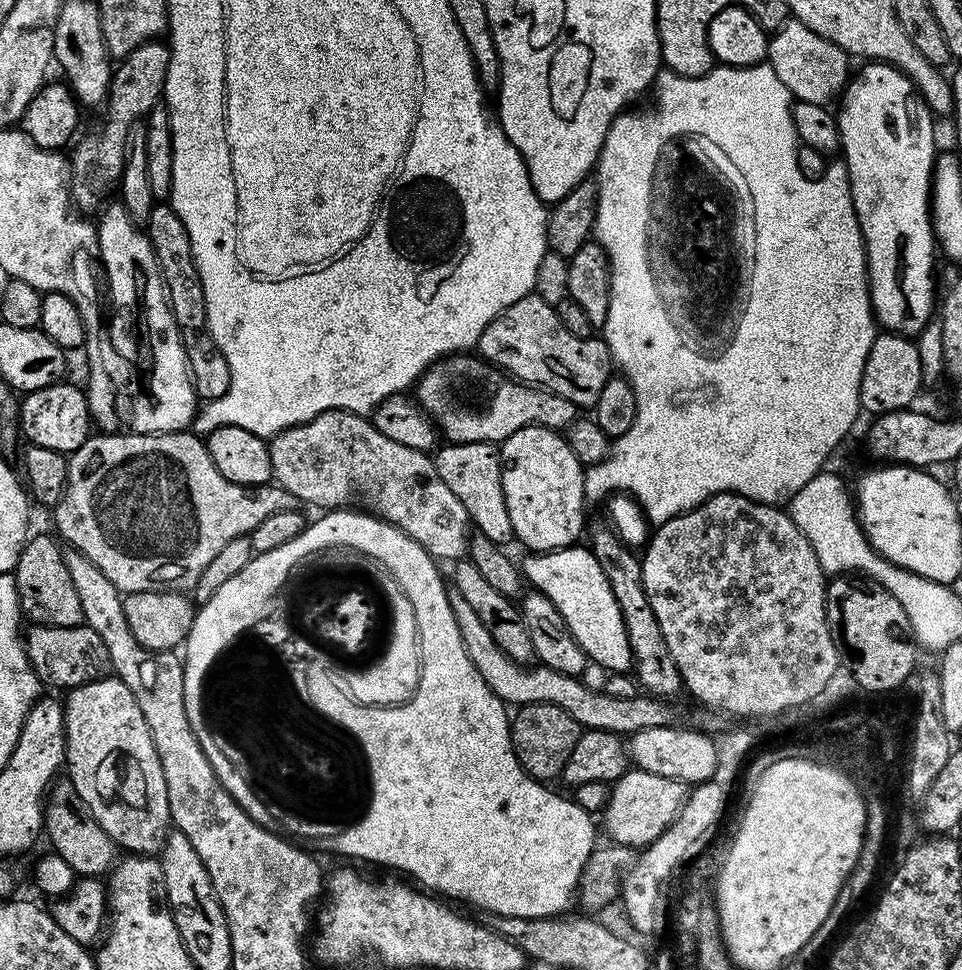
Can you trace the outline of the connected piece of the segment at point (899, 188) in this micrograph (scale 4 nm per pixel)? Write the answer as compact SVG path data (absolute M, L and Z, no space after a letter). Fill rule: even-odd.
M868 62L863 65L860 77L849 79L839 101L841 112L836 116L836 124L840 128L840 147L843 167L848 173L848 185L852 191L852 201L856 217L860 223L860 232L864 236L864 255L868 258L868 293L872 295L872 315L876 317L876 323L881 329L896 332L899 336L916 338L924 327L934 318L938 308L938 296L936 300L936 280L932 275L936 272L936 252L938 256L938 241L932 226L932 213L930 211L930 197L932 194L932 173L938 155L936 149L936 128L932 125L934 113L928 109L928 103L920 96L915 86L909 82L907 76L903 76L892 64Z

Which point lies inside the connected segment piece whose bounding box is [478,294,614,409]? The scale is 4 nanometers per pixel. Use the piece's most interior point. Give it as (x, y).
(527, 341)

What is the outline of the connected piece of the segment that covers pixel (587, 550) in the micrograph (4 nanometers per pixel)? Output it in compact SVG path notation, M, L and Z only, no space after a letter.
M580 547L532 552L522 560L522 575L535 591L554 602L566 626L570 626L570 634L574 634L593 665L601 664L612 674L627 673L633 667L632 651L614 590L610 590L610 582L591 547Z

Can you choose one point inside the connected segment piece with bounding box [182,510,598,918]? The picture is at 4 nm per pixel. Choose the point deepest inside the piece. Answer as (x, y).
(429, 784)

